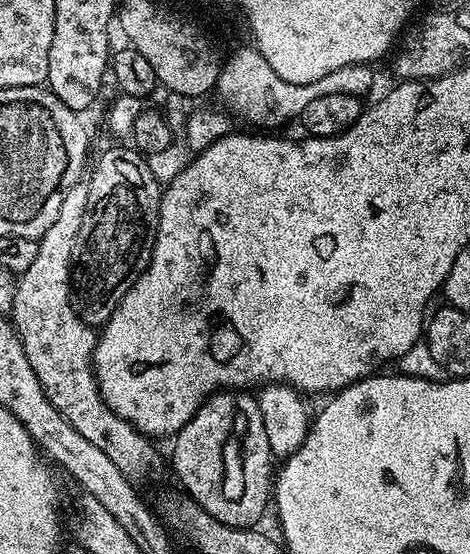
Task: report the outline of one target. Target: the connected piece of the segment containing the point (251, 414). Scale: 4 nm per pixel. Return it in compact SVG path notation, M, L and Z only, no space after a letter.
M221 390L215 392L213 396L208 397L204 404L194 414L194 418L190 418L190 422L186 422L186 426L182 426L180 432L175 433L174 441L176 445L172 448L172 460L170 456L170 468L176 471L176 476L180 479L180 484L185 493L191 496L193 500L206 509L214 518L218 518L218 522L222 522L226 526L234 526L235 528L251 528L259 525L259 520L263 518L264 511L269 511L270 497L274 492L274 457L270 450L270 438L266 438L266 426L262 422L262 410L260 409L260 401L251 391L248 390Z

